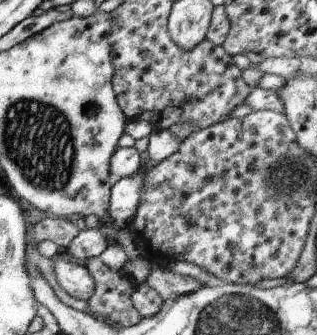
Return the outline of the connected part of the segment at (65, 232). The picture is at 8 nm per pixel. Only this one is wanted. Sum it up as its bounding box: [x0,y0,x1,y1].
[34,217,79,251]

